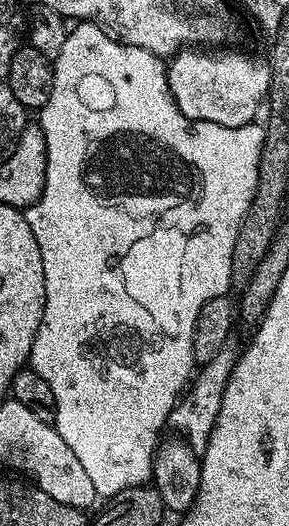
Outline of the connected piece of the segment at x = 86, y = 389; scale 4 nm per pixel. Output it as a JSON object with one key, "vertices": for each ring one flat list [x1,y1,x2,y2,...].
{"vertices":[[78,21,66,32,66,40,60,53,53,60,54,80,52,97,40,108,40,126,47,141,47,177,42,196,25,208,24,214,40,245,40,257,44,261,44,289,46,304,40,329,36,329,28,360,54,394,54,418,52,423,64,439,65,444,76,453,76,458,84,465,85,472,93,482,99,497,121,496,124,489,143,486,151,478,154,455,160,446,158,434,170,415,170,423,179,431,181,438,190,444,194,452,206,450,208,437,220,417,220,401,224,401,224,389,236,362,236,351,230,345,220,349,212,361,198,372,198,380,190,387,190,392,178,403,178,394,186,387,190,374,196,371,193,359,193,331,204,303,220,297,231,290,232,251,237,230,242,218,253,201,257,189,258,159,266,133,261,122,255,121,239,127,216,125,212,121,190,119,176,105,170,95,170,82,166,79,167,64,148,49,128,45,123,40,107,33,99,24]]}

